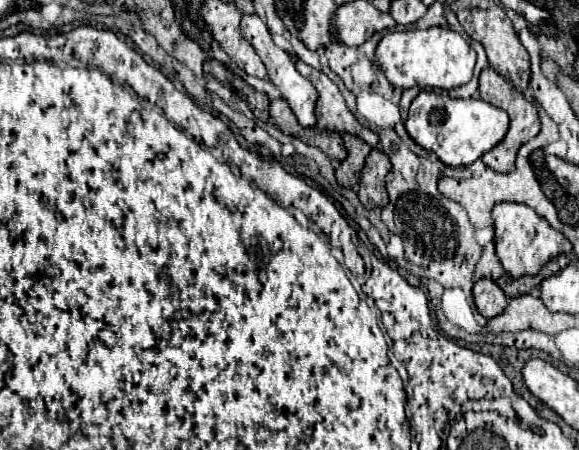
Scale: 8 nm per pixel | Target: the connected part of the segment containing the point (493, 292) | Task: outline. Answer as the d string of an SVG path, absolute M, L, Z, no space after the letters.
M485 278L475 282L473 298L479 314L485 318L499 316L507 306L507 296L501 292L501 288L493 280L485 280Z

